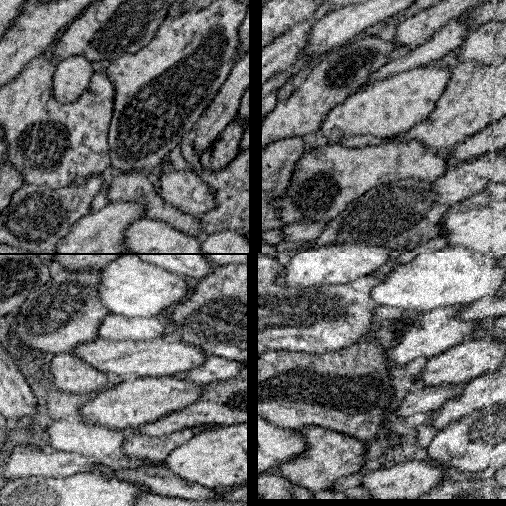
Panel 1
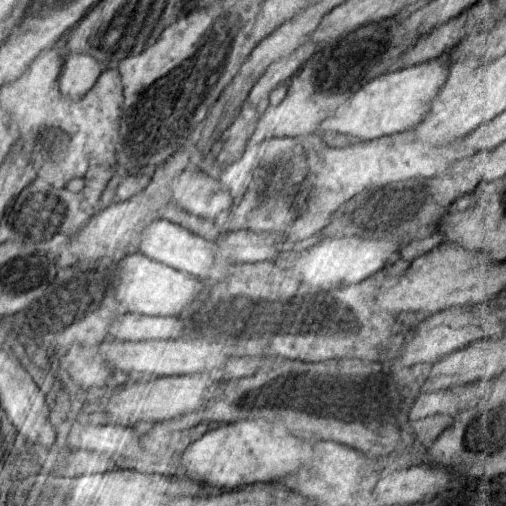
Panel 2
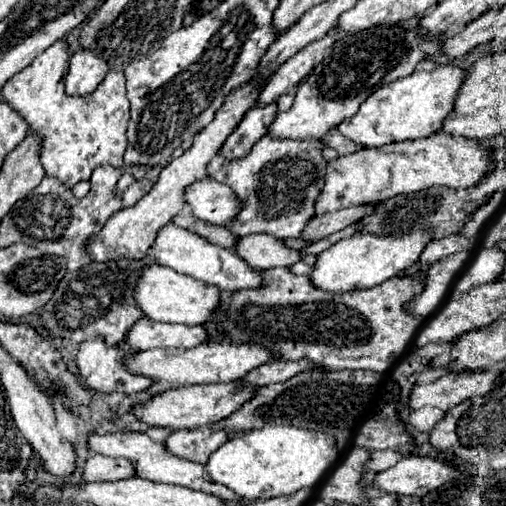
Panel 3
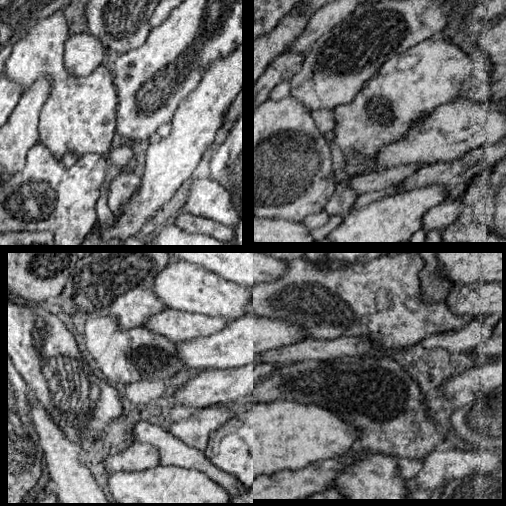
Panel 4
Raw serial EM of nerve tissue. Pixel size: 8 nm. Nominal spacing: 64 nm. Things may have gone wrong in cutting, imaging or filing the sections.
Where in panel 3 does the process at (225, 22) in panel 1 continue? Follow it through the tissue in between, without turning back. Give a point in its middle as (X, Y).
(174, 94)

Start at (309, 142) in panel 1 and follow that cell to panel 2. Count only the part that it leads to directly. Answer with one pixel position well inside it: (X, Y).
(312, 143)

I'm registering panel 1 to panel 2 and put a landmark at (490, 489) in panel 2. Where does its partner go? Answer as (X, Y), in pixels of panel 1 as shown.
(495, 482)

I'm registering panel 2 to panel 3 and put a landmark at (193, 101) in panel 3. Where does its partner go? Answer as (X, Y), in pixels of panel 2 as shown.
(186, 96)

